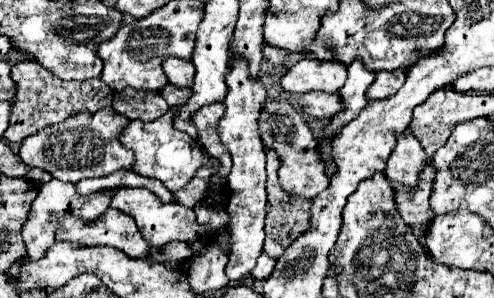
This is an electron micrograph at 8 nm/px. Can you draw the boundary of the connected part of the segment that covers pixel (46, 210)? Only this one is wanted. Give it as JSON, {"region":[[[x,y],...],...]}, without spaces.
{"region":[[[49,180],[45,184],[39,186],[37,198],[33,200],[33,210],[23,226],[23,242],[27,246],[27,258],[23,258],[23,262],[33,262],[45,256],[47,248],[55,242],[55,228],[57,224],[67,216],[67,214],[75,214],[75,216],[83,216],[83,220],[95,220],[97,216],[101,216],[111,202],[111,192],[113,190],[99,190],[95,194],[79,194],[75,184],[65,184],[61,180]]]}

